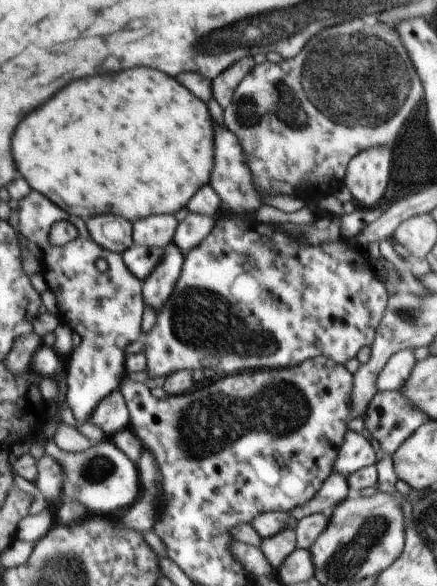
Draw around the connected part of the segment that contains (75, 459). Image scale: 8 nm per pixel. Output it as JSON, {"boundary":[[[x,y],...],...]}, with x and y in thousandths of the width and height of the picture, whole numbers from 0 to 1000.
{"boundary":[[[243,747],[227,759],[211,761],[201,770],[165,773],[142,766],[126,751],[119,751],[110,773],[133,783],[151,807],[146,824],[146,845],[142,853],[183,855],[201,863],[211,879],[238,879],[256,882],[270,869],[297,865],[320,848],[320,819],[325,800],[297,778],[259,754],[256,747]]]}

